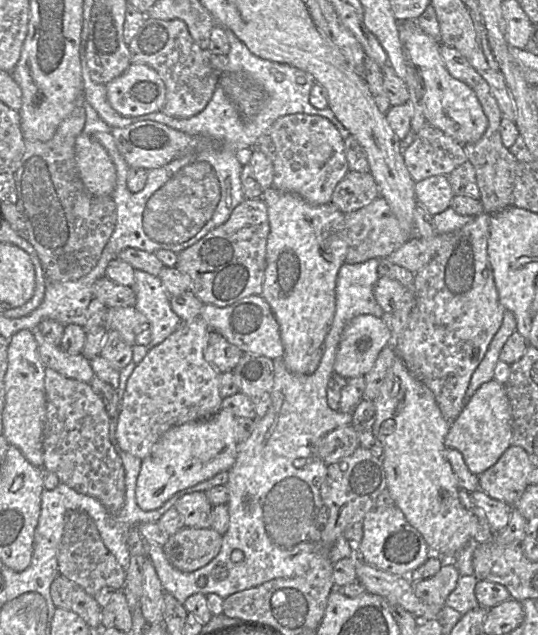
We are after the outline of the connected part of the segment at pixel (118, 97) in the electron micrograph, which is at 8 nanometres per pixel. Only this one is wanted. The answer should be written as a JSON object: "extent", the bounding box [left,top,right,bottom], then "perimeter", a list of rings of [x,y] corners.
{"extent":[105,64,165,116],"perimeter":[[[131,64],[105,86],[110,106],[122,116],[159,112],[165,105],[165,84],[158,73],[145,64]]]}

